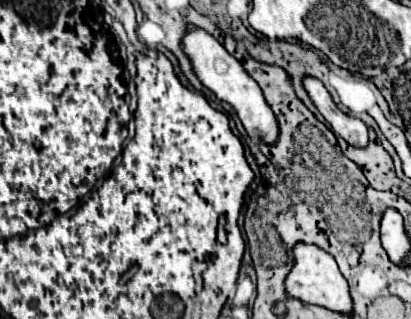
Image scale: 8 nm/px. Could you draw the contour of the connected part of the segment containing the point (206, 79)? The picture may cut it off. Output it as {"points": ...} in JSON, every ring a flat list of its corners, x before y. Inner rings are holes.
{"points":[[187,26,187,30,189,32,183,38,183,50,191,58,199,80,209,90,213,90,219,100,233,106,233,110,237,112,239,120,243,122,249,138,255,144,273,146,279,138,279,122,277,122,277,116,273,114,271,106,267,104,259,84,243,70,243,66,239,66,239,60,235,60,231,54,227,54,227,50,223,50,223,46,215,38,211,38,211,34,207,34,205,30,195,30,195,26]]}

